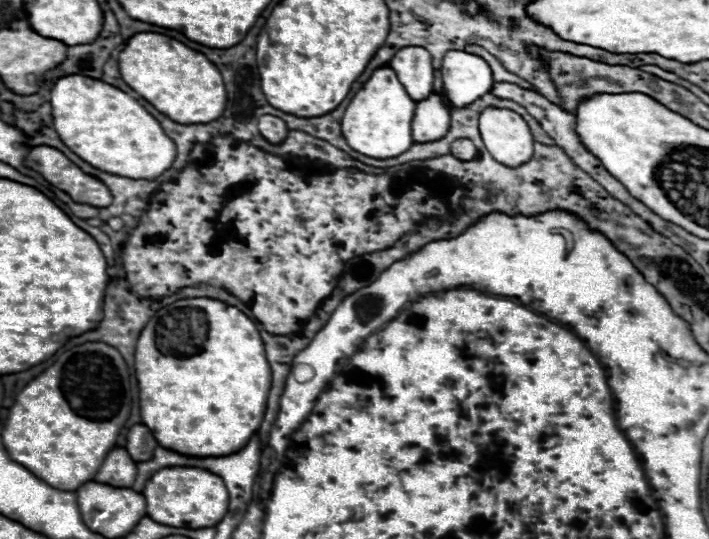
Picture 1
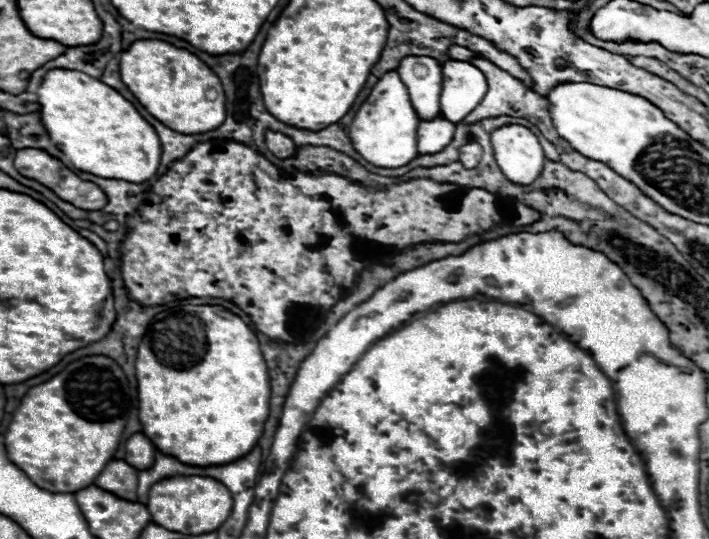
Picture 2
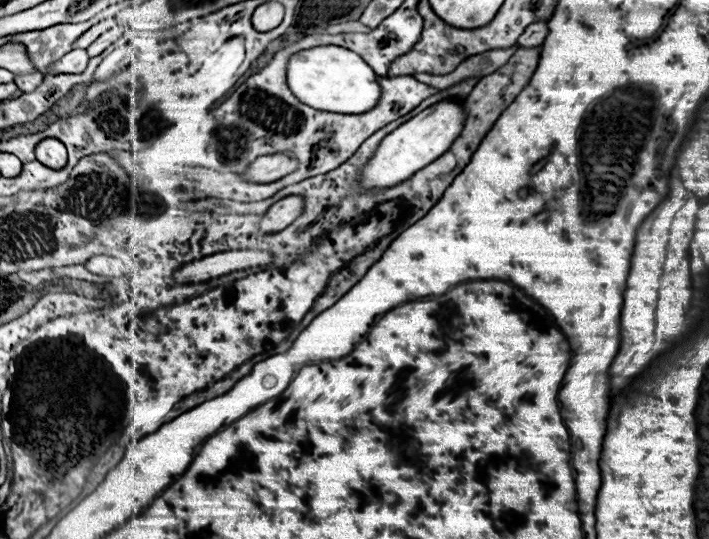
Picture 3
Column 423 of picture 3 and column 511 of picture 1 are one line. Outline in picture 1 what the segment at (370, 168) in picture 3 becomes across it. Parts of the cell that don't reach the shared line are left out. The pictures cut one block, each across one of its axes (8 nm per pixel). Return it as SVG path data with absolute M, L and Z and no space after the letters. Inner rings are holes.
M488 108L480 116L484 146L504 166L522 166L534 154L534 138L526 120L510 110Z

